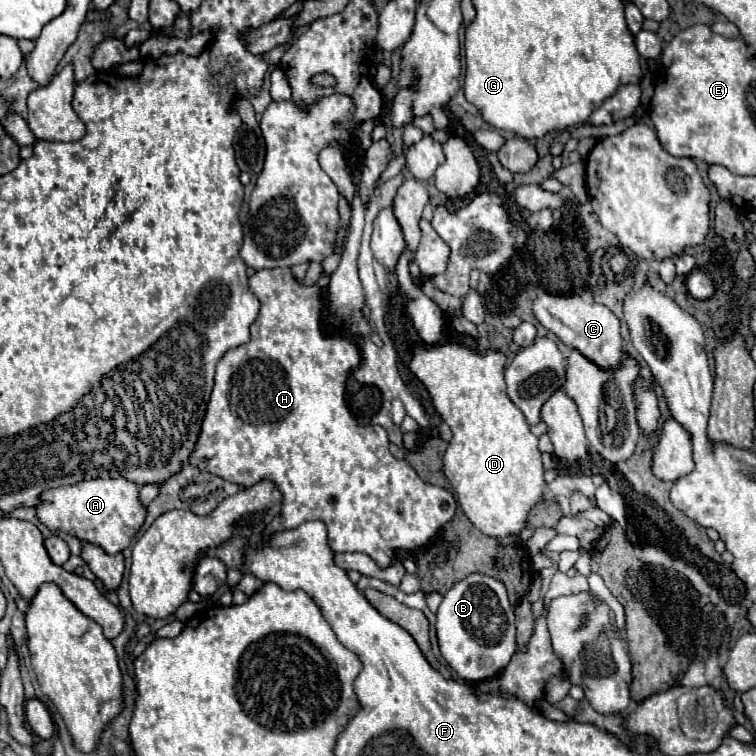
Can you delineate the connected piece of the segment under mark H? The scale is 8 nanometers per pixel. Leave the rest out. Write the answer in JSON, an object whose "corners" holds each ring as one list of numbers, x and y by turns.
{"corners":[[289,268,257,270,249,278,249,288,261,302,259,318,251,326,251,340,247,344,241,344,241,346,229,350,217,362,215,386,213,386,213,392,211,392,211,398,209,398,209,404,207,404,205,420,201,424,201,436,197,438,197,444,195,444,193,452,189,454,189,464,193,464,195,468,201,468,201,470,207,470,207,472,211,472,215,476,221,476,223,480,229,480,229,482,233,482,237,486,243,486,243,488,251,488,253,484,257,484,261,480,273,480,273,484,277,484,277,488,279,488,279,492,283,496,283,502,281,502,279,516,275,516,267,524,267,528,263,530,263,536,271,536,273,532,283,532,283,530,297,528,297,526,301,526,303,522,309,522,309,520,321,520,327,526,327,542,329,542,329,548,333,552,363,552,363,554,369,554,379,568,387,568,397,558,399,552,411,552,411,550,423,546,425,542,429,542,437,534,437,530,453,518,457,502,445,488,423,482,419,478,419,474,405,460,397,460,389,452,389,438,387,438,387,432,383,430,383,427,379,425,359,426,353,420,353,416,351,416,351,412,349,412,349,408,345,404,345,380,347,380,347,374,353,368,357,368,357,364,361,362,361,354,359,354,357,342,349,334,345,334,345,336,327,334,323,330,321,318,323,318,325,304,323,304,321,290,317,286,309,286,309,288,301,286,293,278]]}

